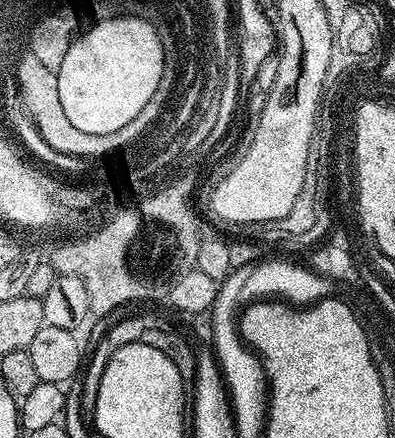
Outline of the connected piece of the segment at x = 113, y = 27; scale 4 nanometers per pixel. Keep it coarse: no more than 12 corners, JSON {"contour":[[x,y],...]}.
{"contour":[[144,18],[89,25],[66,52],[64,111],[116,130],[163,70]]}

